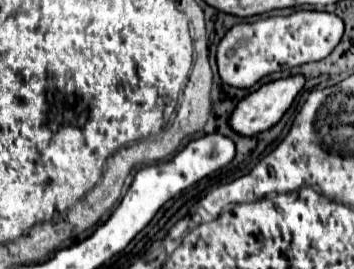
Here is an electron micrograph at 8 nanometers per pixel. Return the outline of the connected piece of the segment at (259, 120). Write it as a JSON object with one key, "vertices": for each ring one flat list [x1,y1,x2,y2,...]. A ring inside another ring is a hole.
{"vertices":[[291,75,285,79,265,83,263,87,259,87,257,91,249,93,245,99,239,101,235,111,229,115,229,127,243,137,253,137,253,135,259,135,259,133,271,129,273,125,277,125,281,121,285,111,293,105,293,101,295,101,297,93,303,89,303,85,305,85,303,75]]}

